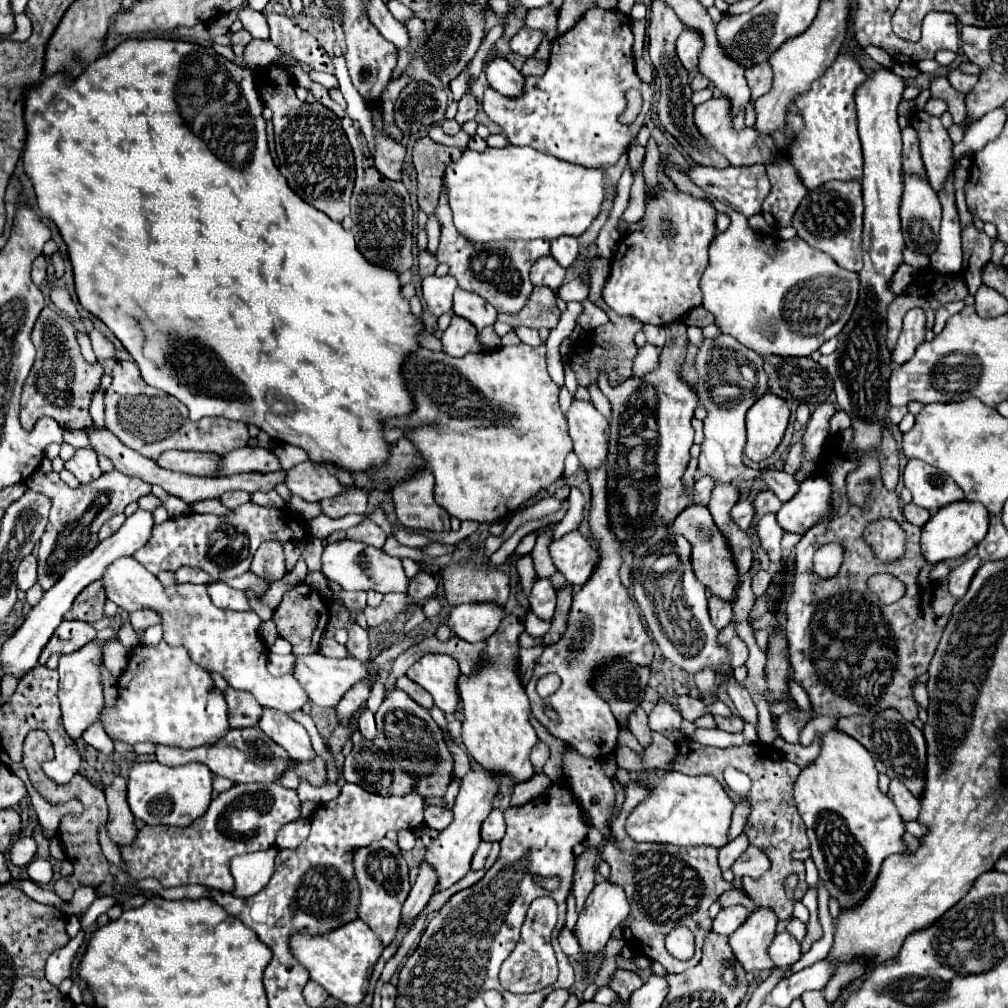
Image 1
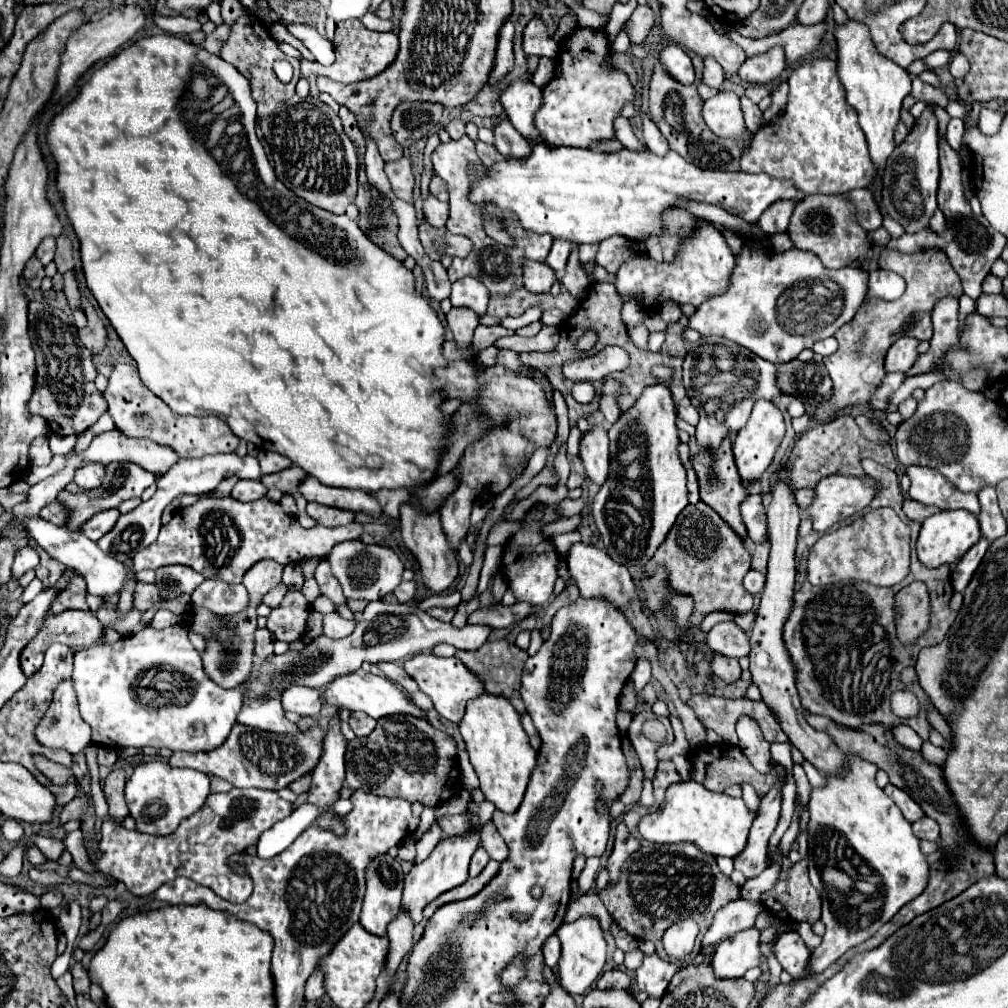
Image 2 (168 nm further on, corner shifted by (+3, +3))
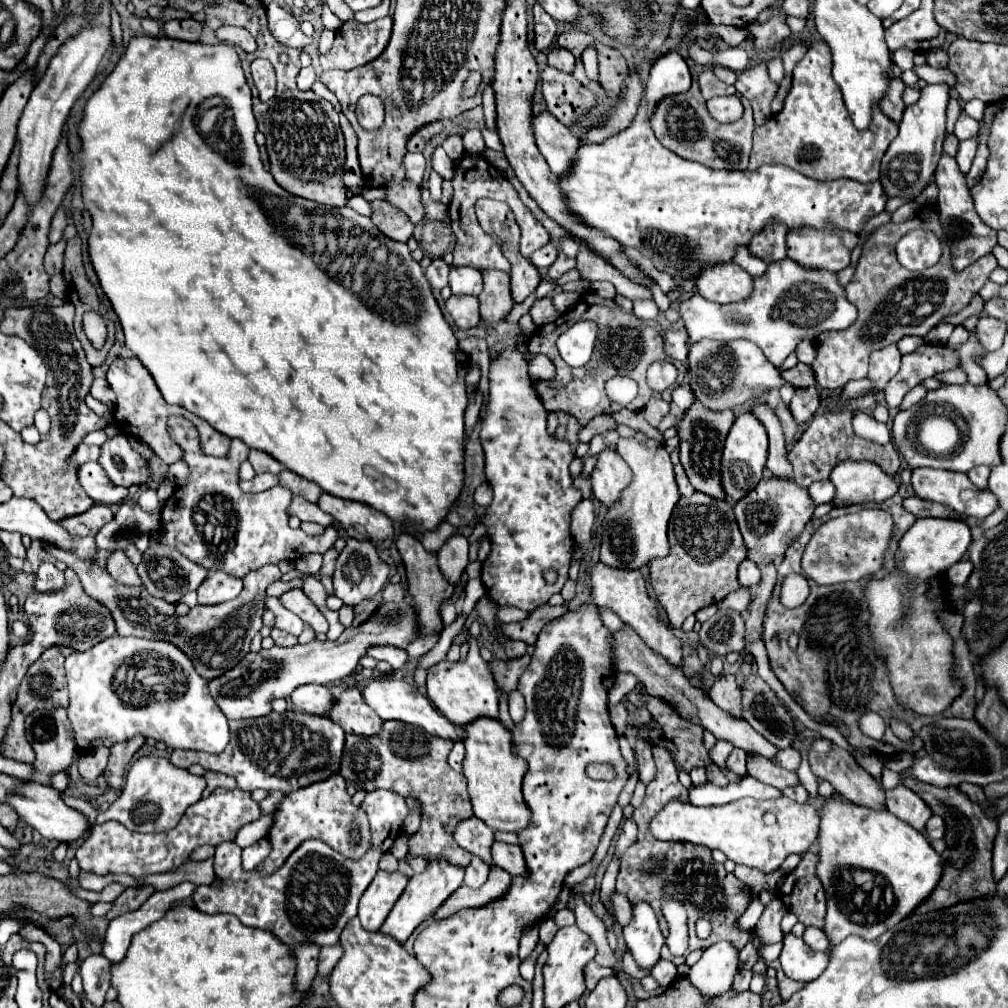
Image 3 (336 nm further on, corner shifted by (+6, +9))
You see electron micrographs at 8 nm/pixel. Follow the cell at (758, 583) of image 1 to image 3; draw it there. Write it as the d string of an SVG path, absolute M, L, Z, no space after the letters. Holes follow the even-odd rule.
M744 559L740 563L740 569L738 569L738 581L744 585L744 587L754 587L760 583L760 569L754 561L750 559Z

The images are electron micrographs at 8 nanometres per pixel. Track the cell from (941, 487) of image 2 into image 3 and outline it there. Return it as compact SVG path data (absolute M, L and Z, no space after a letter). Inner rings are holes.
M930 467L912 469L912 489L918 497L948 505L960 517L968 517L972 521L982 521L986 515L990 515L998 507L998 501L996 497L992 497L990 491L980 491L972 485L972 481L968 481L968 475L946 471L946 469L930 469Z

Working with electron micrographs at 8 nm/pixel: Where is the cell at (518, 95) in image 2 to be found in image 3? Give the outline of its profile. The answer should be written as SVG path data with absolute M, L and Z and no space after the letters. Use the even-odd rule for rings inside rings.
M542 111L532 115L532 131L536 137L536 145L544 155L550 171L554 175L564 175L568 171L568 163L574 157L578 147L578 135L568 131L552 113Z

